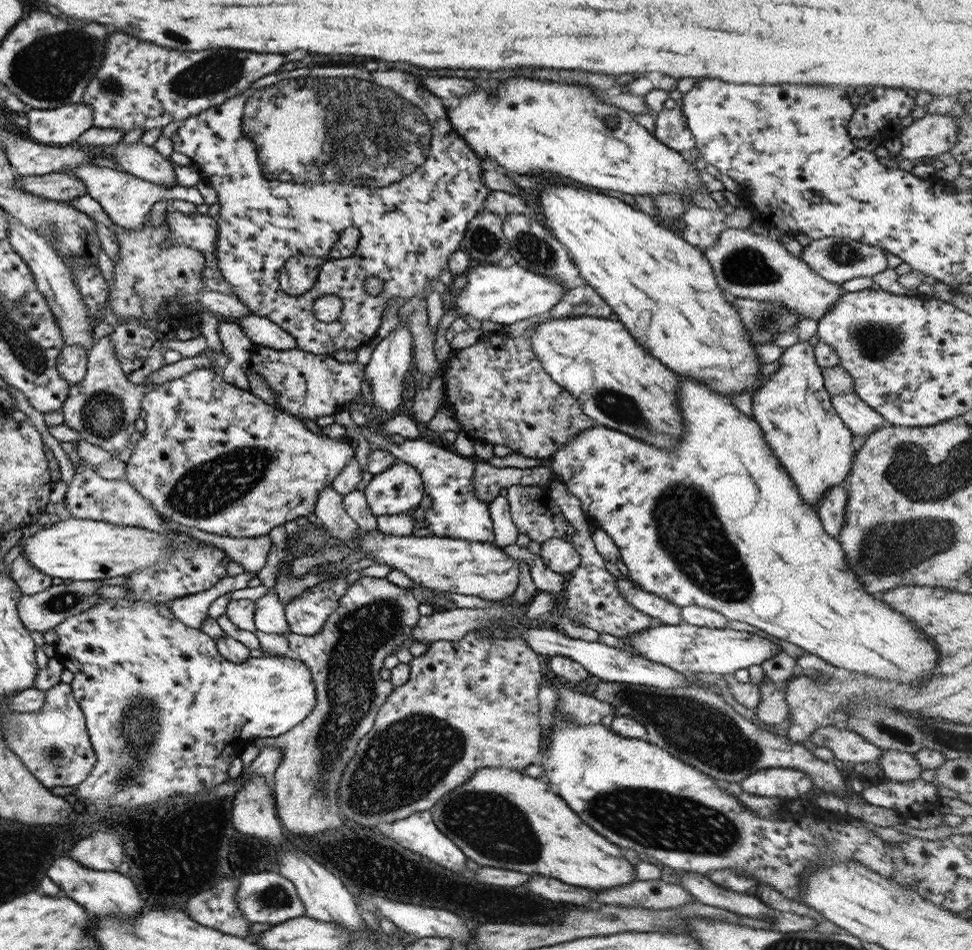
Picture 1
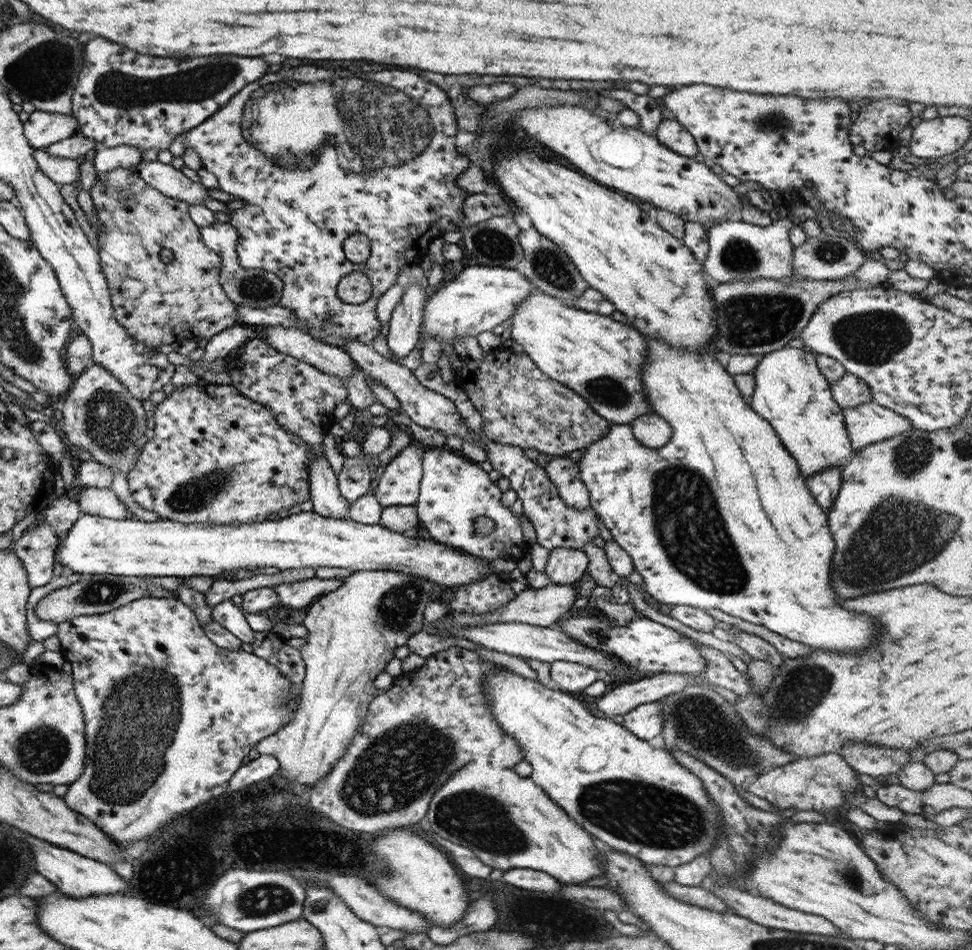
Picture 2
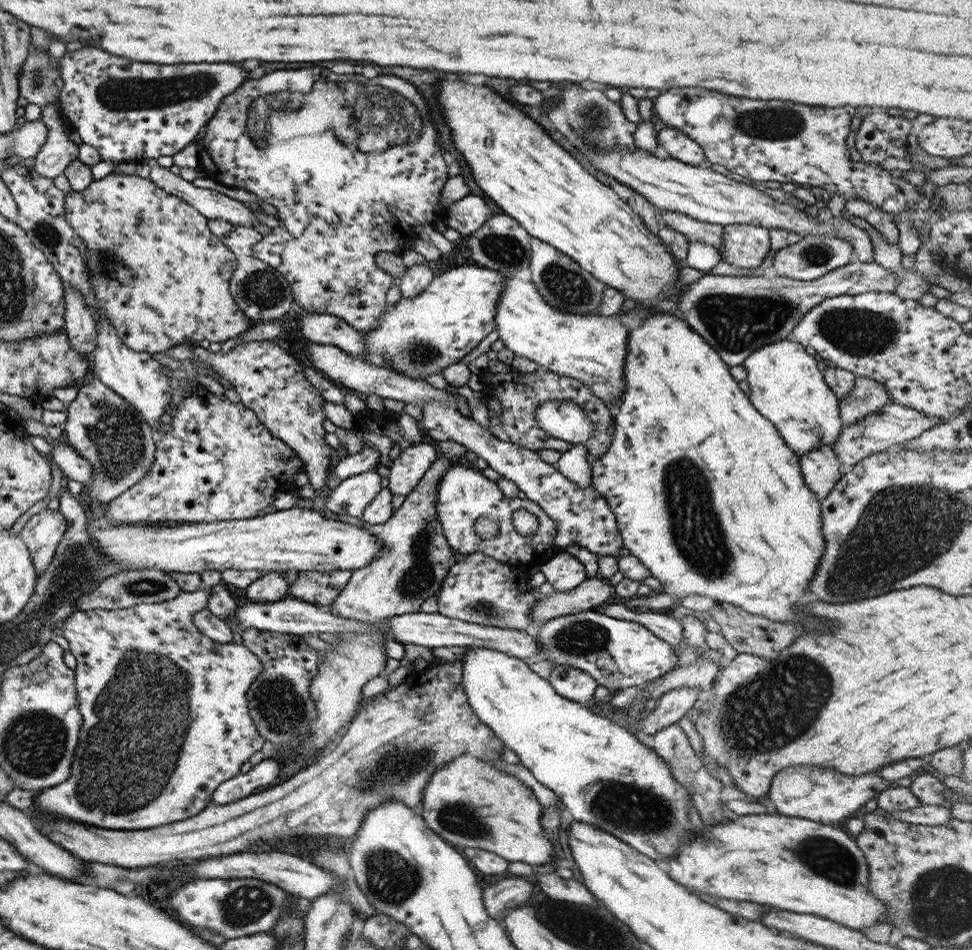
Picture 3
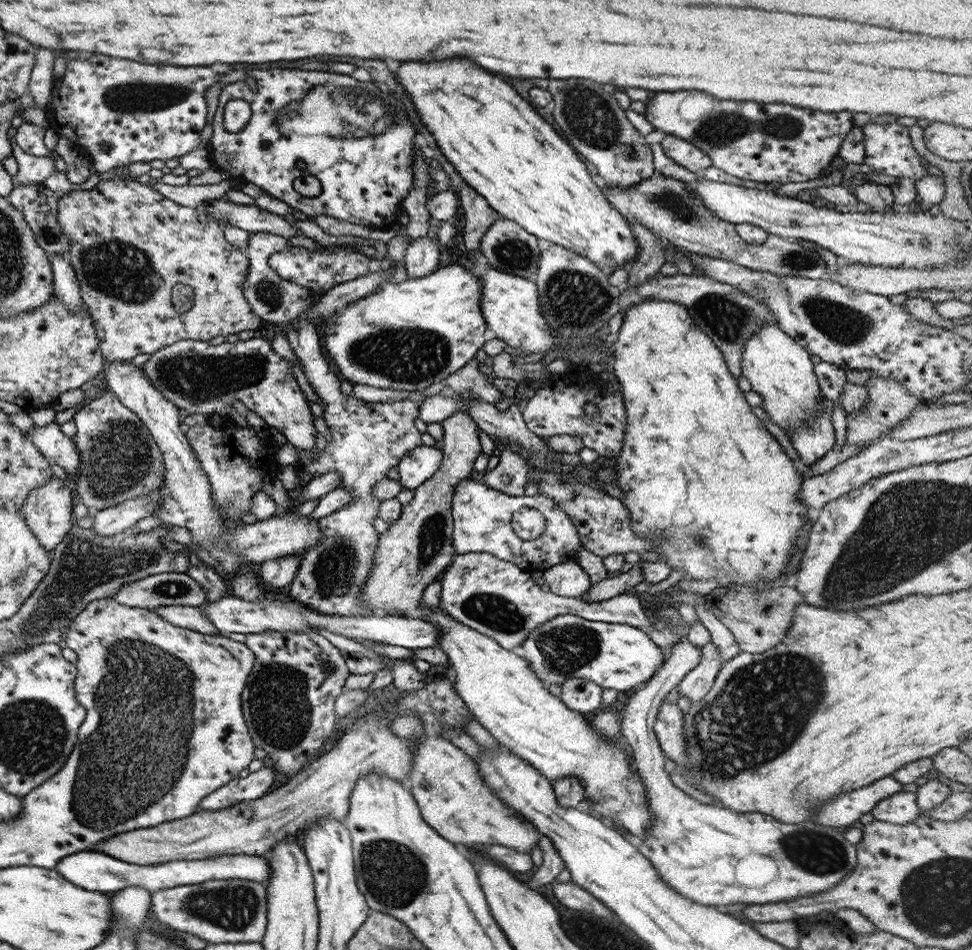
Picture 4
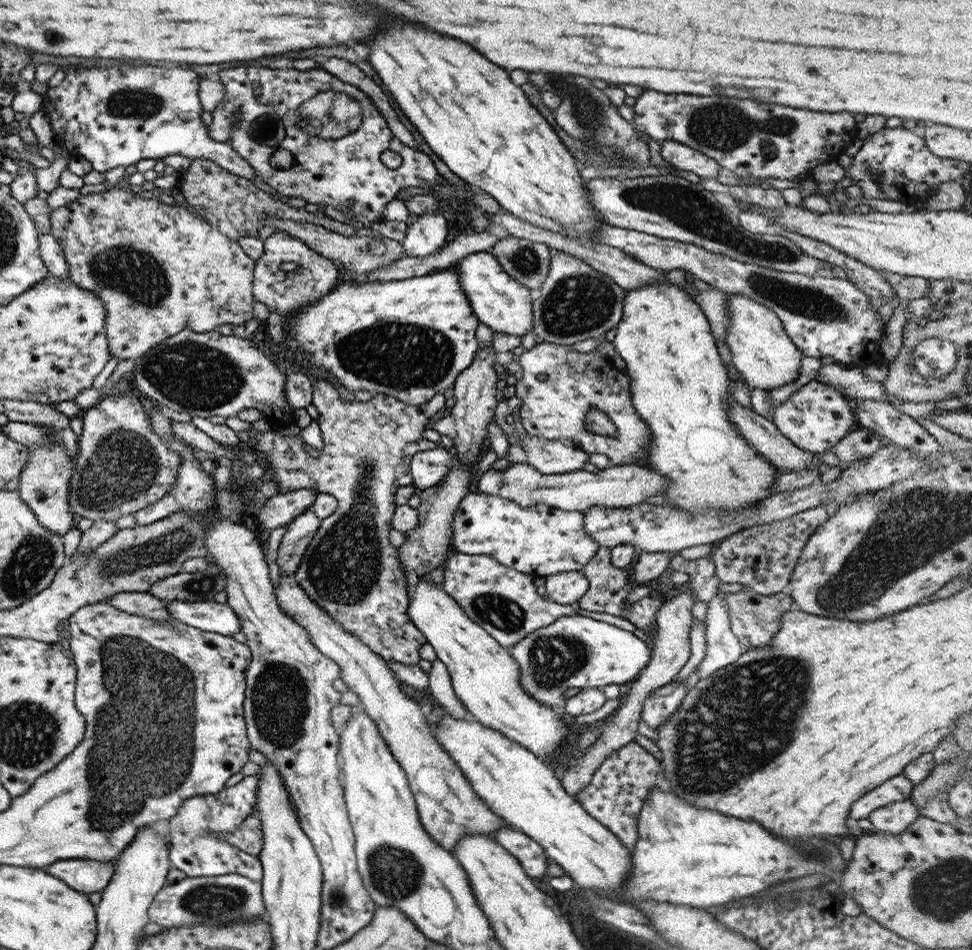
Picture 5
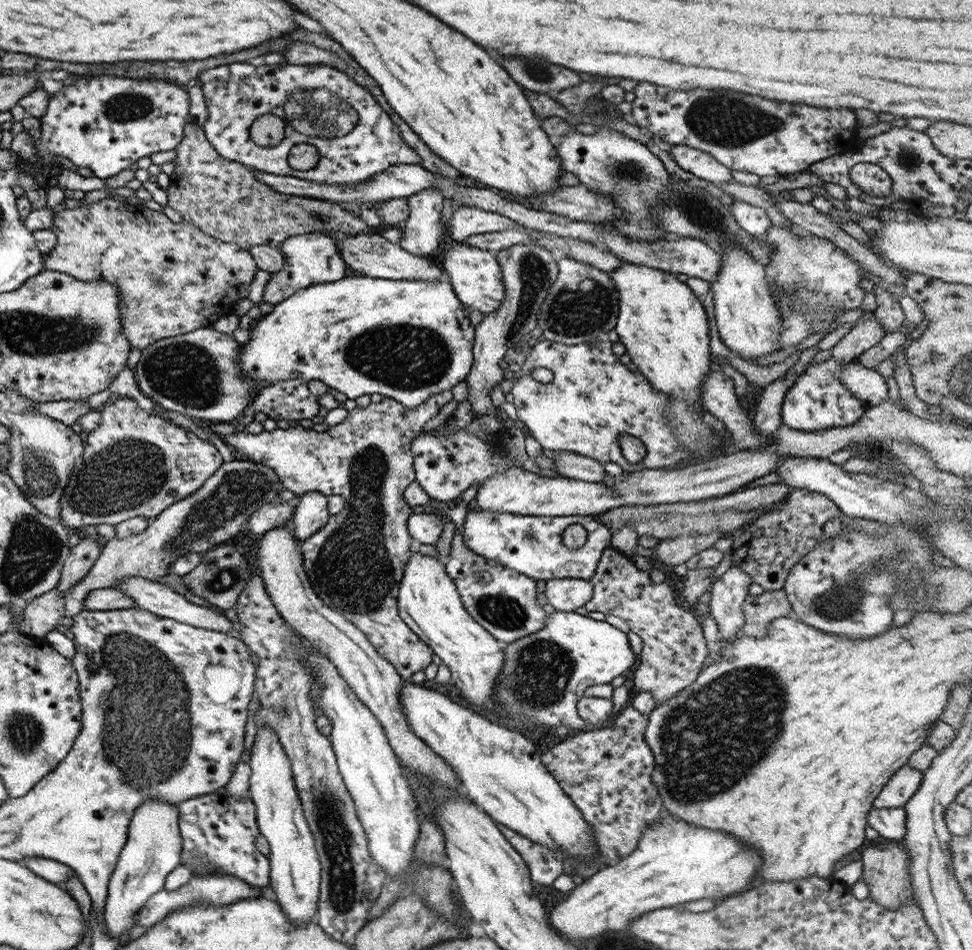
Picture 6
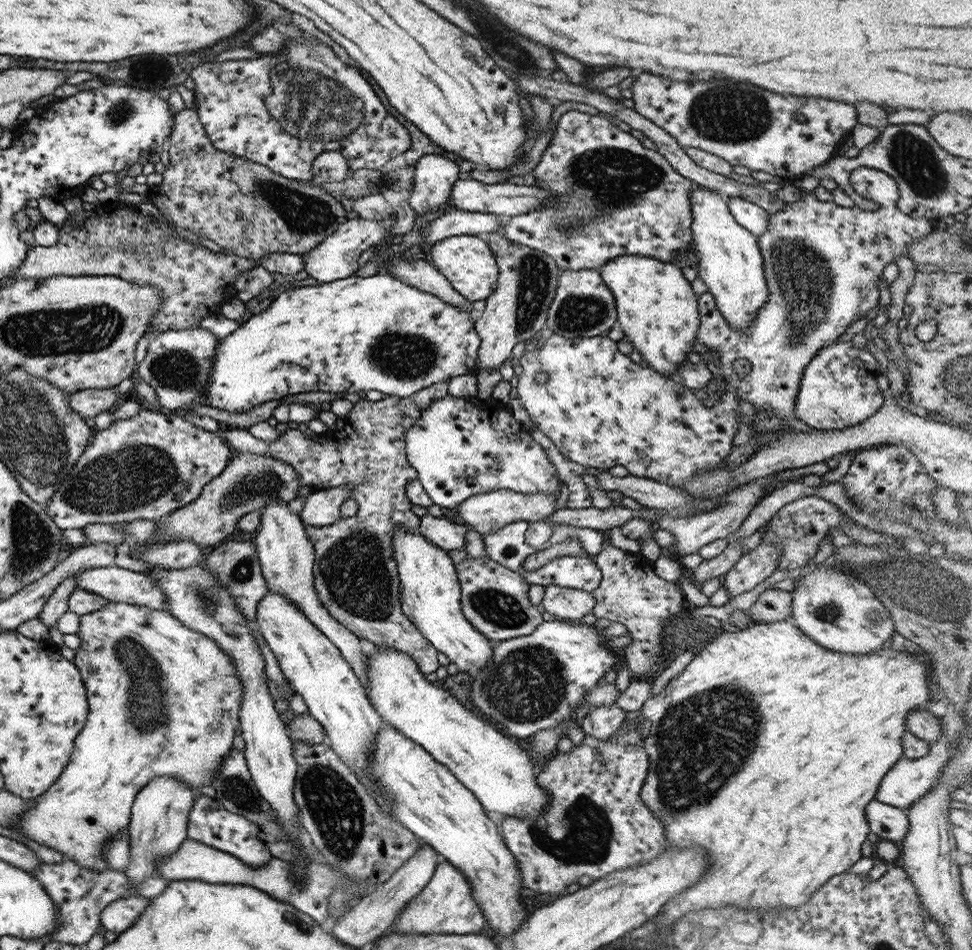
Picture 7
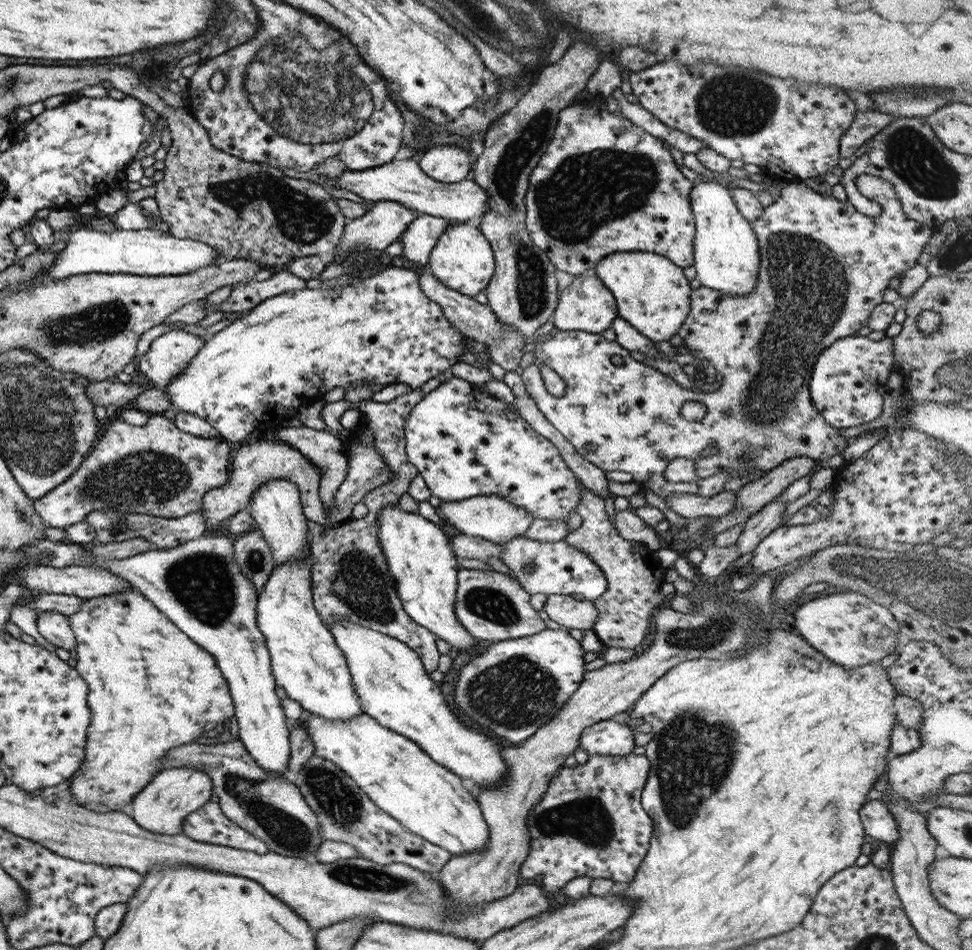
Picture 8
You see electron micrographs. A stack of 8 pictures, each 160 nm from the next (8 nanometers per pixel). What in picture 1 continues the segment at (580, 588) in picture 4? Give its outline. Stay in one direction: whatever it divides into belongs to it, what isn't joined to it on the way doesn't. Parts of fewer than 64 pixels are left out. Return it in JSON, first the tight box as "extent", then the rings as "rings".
{"extent":[538,538,579,577],"rings":[[[548,538],[540,544],[538,554],[543,565],[550,571],[565,577],[579,565],[579,555],[569,540],[565,538]]]}

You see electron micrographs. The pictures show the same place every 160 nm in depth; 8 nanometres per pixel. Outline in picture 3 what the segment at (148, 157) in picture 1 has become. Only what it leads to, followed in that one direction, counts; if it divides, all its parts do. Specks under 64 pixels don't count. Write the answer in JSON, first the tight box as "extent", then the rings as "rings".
{"extent":[149,167,256,227],"rings":[[[151,167],[149,180],[170,195],[192,206],[201,216],[224,220],[232,226],[251,227],[256,223],[251,209],[241,201],[231,199],[215,190],[195,187],[189,180],[171,173],[167,168]]]}

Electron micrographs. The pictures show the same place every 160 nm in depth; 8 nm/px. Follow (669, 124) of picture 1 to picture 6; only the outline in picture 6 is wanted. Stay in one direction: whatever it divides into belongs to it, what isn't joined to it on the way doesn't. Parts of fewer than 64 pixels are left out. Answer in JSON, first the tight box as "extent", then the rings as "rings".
{"extent":[666,145,732,184],"rings":[[[671,145],[666,147],[675,164],[685,170],[685,172],[690,172],[693,176],[708,180],[714,184],[732,180],[732,170],[719,164],[719,162],[707,153],[685,145]]]}

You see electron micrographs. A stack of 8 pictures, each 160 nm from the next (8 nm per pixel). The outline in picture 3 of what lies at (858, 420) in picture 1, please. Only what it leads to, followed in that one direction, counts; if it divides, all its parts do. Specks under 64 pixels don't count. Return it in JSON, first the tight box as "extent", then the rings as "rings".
{"extent":[832,402,942,465],"rings":[[[889,402],[877,412],[867,414],[865,419],[843,426],[839,436],[832,444],[832,450],[841,464],[854,465],[865,456],[911,440],[924,430],[929,430],[942,422],[939,418],[929,418],[929,416],[925,416],[923,413],[919,414],[912,408]]]}

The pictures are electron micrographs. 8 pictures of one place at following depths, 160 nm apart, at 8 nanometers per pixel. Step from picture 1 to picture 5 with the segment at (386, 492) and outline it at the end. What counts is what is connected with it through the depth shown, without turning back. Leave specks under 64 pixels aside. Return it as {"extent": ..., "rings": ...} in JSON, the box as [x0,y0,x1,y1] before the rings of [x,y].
{"extent":[409,447,453,490],"rings":[[[444,447],[416,452],[409,461],[413,486],[425,490],[439,484],[452,468],[453,461],[453,452]]]}

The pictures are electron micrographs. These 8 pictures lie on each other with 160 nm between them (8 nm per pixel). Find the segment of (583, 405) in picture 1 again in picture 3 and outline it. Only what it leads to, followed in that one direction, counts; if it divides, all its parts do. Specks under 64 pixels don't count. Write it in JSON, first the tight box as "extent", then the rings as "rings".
{"extent":[494,277,627,408],"rings":[[[506,277],[501,296],[495,303],[494,324],[498,340],[514,355],[523,357],[526,362],[533,362],[543,369],[569,377],[585,384],[591,392],[601,399],[607,408],[614,404],[624,392],[623,363],[627,354],[627,328],[619,324],[619,317],[603,317],[597,314],[575,315],[561,313],[547,305],[537,293],[536,286],[531,282],[523,282],[515,277]]]}

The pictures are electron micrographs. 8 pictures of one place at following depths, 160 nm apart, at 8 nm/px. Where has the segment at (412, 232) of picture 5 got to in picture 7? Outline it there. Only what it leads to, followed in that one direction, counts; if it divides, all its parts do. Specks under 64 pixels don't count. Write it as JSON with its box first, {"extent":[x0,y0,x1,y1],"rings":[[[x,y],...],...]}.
{"extent":[406,154,460,216],"rings":[[[424,154],[413,165],[414,181],[412,188],[410,188],[409,197],[406,200],[415,211],[415,216],[418,214],[425,214],[425,212],[433,212],[441,206],[443,202],[447,202],[452,184],[458,179],[457,174],[460,170],[455,163],[453,157],[442,154]]]}

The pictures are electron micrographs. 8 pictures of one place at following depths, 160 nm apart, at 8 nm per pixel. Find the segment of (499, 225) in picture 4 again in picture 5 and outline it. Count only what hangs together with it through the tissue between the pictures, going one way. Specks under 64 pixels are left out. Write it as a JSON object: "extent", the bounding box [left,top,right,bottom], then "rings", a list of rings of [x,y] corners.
{"extent":[489,234,550,289],"rings":[[[505,234],[489,252],[511,279],[525,289],[539,289],[548,275],[550,254],[544,244]]]}

